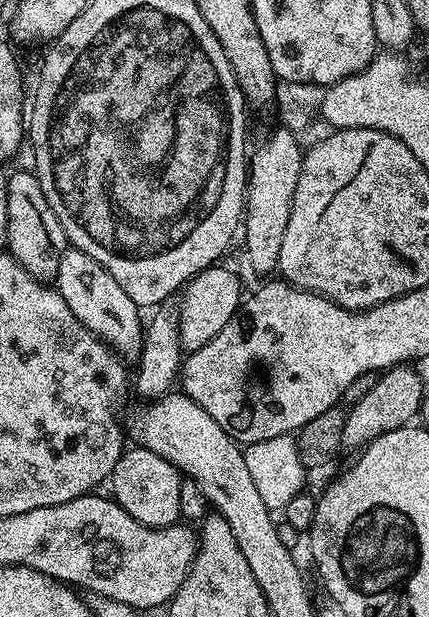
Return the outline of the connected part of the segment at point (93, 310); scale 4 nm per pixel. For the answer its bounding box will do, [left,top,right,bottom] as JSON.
[53,246,144,353]

